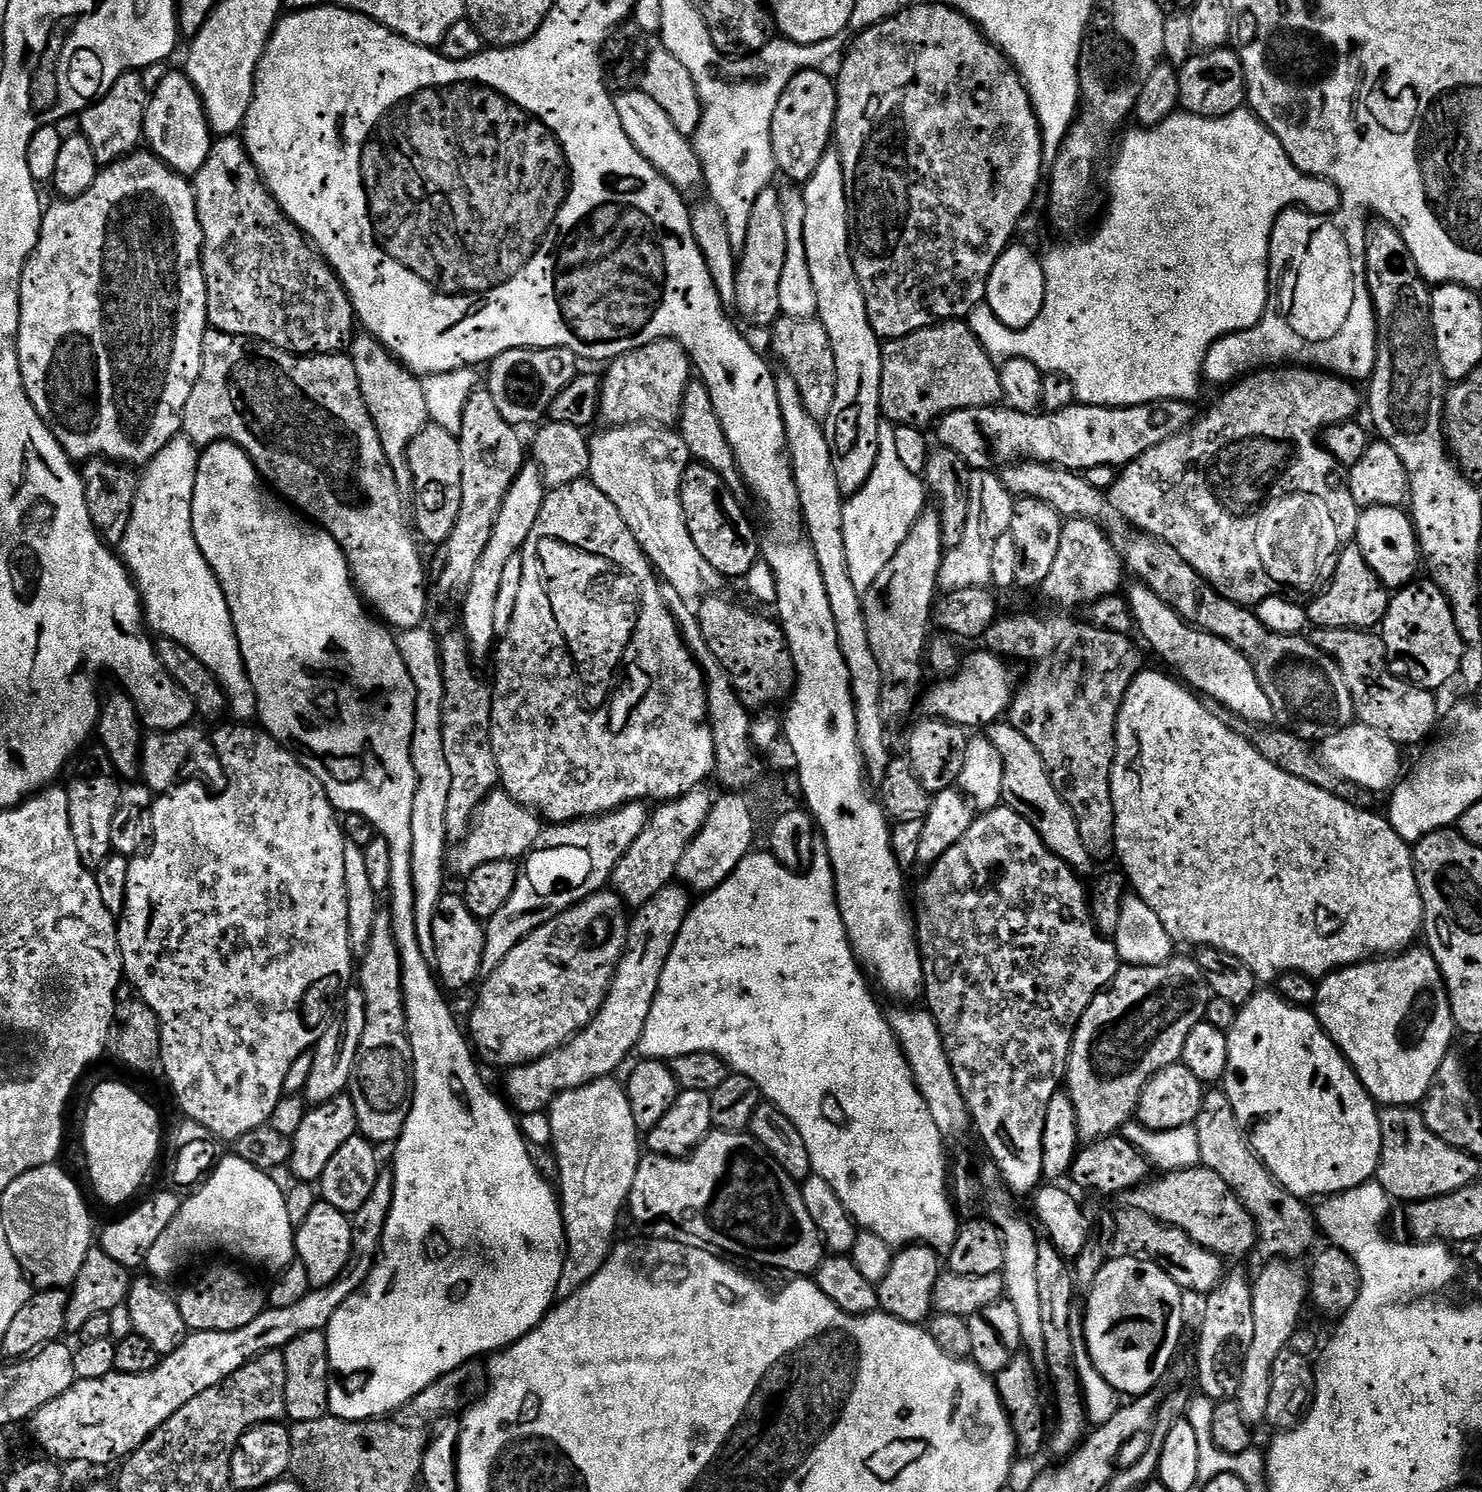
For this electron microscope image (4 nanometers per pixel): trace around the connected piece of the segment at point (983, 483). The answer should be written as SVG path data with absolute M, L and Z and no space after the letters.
M977 471L968 481L970 518L966 518L966 538L962 538L962 542L958 542L956 548L945 551L944 561L940 567L939 587L945 593L982 588L992 584L990 557L994 555L994 545L998 543L998 538L1002 538L1002 534L1010 531L1016 505L1016 500L1004 485L1003 479L992 472L995 471Z

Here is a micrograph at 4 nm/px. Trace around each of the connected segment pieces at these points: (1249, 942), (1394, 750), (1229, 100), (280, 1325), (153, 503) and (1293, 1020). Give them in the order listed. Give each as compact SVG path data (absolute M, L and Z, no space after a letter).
M1142 670L1134 678L1130 690L1126 690L1126 698L1122 702L1118 722L1116 723L1116 757L1112 763L1112 801L1114 802L1114 818L1116 819L1115 859L1120 860L1121 865L1119 864L1119 867L1125 875L1131 891L1144 899L1146 906L1150 906L1150 910L1154 910L1154 914L1158 914L1158 918L1162 918L1162 926L1166 926L1166 930L1172 935L1173 941L1180 943L1181 940L1184 944L1207 946L1222 950L1226 954L1234 954L1234 958L1242 958L1242 962L1246 962L1246 966L1255 970L1257 977L1260 978L1264 978L1264 976L1279 978L1283 972L1301 972L1313 978L1323 978L1329 976L1331 972L1335 972L1337 968L1348 968L1352 964L1359 964L1369 958L1384 958L1389 954L1399 954L1413 947L1424 927L1424 903L1420 897L1420 887L1416 881L1414 852L1409 841L1402 839L1383 815L1375 816L1372 810L1368 808L1358 808L1350 801L1343 800L1341 796L1335 796L1332 792L1322 790L1302 778L1294 778L1294 774L1286 774L1286 770L1282 770L1274 762L1262 758L1262 754L1258 754L1258 750L1246 737L1240 735L1236 729L1226 727L1218 718L1214 718L1211 707L1195 691L1189 690L1179 679L1169 676L1163 676L1160 672Z
M1354 722L1348 728L1340 732L1333 732L1321 748L1318 755L1324 761L1324 765L1334 770L1344 780L1350 780L1359 785L1369 794L1375 792L1387 793L1396 787L1405 775L1404 756L1401 745L1396 744L1382 730L1374 730L1365 724Z
M1235 47L1197 51L1180 69L1180 108L1189 116L1205 116L1213 120L1239 112L1248 99L1246 70Z
M388 1170L381 1171L378 1182L374 1182L374 1190L370 1190L370 1198L366 1198L366 1202L355 1212L351 1217L352 1222L352 1262L348 1265L348 1271L329 1284L326 1288L317 1288L306 1294L306 1298L302 1298L302 1302L298 1302L294 1306L282 1306L281 1308L274 1308L271 1306L265 1307L262 1314L258 1314L258 1318L254 1318L254 1322L250 1322L250 1326L242 1326L242 1330L231 1332L230 1330L206 1330L205 1332L189 1331L188 1337L182 1342L182 1346L178 1346L178 1350L174 1350L169 1356L163 1357L160 1364L154 1370L150 1370L150 1374L122 1374L115 1371L109 1374L106 1378L94 1378L93 1380L77 1380L76 1383L70 1386L70 1390L66 1390L66 1394L58 1394L58 1398L54 1398L54 1402L46 1402L46 1406L42 1406L42 1410L38 1410L32 1415L30 1427L32 1427L32 1436L40 1443L41 1453L47 1454L51 1459L57 1462L65 1462L64 1460L77 1460L80 1464L112 1464L123 1461L125 1458L132 1455L133 1452L139 1450L154 1434L154 1430L158 1430L163 1424L168 1423L168 1420L178 1410L182 1410L182 1406L186 1406L186 1402L190 1402L190 1398L198 1398L208 1388L218 1386L226 1378L230 1378L230 1374L234 1374L238 1370L242 1370L242 1366L246 1366L254 1358L258 1358L264 1352L279 1352L284 1349L290 1342L294 1342L294 1338L298 1338L302 1334L310 1334L311 1332L324 1332L327 1329L328 1323L332 1321L334 1316L338 1314L349 1303L348 1300L364 1283L368 1280L368 1275L372 1272L372 1267L375 1266L376 1260L378 1264L378 1257L382 1252L382 1245L384 1242L384 1231L386 1230L386 1218L392 1209L394 1202L395 1179L393 1173Z
M183 434L175 436L143 469L139 477L138 494L134 498L134 510L130 514L130 526L126 526L124 541L118 546L136 588L140 591L140 603L144 606L144 618L147 627L153 633L161 632L161 637L178 642L216 675L216 681L224 688L228 696L228 712L237 721L252 722L257 719L256 692L248 677L248 671L242 658L242 650L238 642L238 634L234 630L234 622L230 614L230 606L226 602L226 594L222 594L222 586L214 574L214 570L206 562L198 542L194 538L192 525L192 503L194 502L194 486L196 471L200 461L201 449L193 440Z
M1275 990L1257 991L1256 995L1250 998L1250 1002L1239 1009L1234 1026L1228 1032L1228 1049L1230 1050L1228 1075L1222 1081L1223 1091L1227 1092L1230 1104L1234 1106L1234 1114L1238 1114L1238 1122L1247 1132L1248 1139L1252 1141L1253 1150L1258 1153L1264 1165L1272 1171L1274 1178L1287 1192L1301 1198L1309 1198L1308 1196L1327 1198L1367 1184L1375 1177L1376 1167L1380 1165L1380 1151L1382 1150L1378 1105L1372 1095L1364 1089L1364 1083L1361 1082L1360 1077L1357 1076L1340 1049L1336 1047L1336 1043L1316 1021L1315 1011L1296 1007L1290 1001L1280 997L1280 993Z

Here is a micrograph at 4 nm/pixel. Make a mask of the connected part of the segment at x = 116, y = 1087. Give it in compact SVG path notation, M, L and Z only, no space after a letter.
M108 1080L105 1084L100 1084L92 1092L92 1105L88 1108L88 1113L84 1116L84 1156L88 1159L88 1176L92 1179L92 1188L96 1191L96 1196L104 1204L124 1204L140 1187L144 1184L144 1179L152 1172L152 1167L156 1164L156 1159L162 1156L162 1140L160 1144L160 1116L156 1113L156 1108L152 1104L147 1104L134 1089L128 1084L119 1084L116 1080Z

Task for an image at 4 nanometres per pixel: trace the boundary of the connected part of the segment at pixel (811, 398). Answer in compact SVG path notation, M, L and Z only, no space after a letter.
M781 315L772 332L772 348L785 360L787 371L798 382L798 390L804 399L806 410L821 422L827 421L834 406L834 390L836 389L836 367L834 366L834 350L830 346L830 334L819 322L819 319L799 320Z

